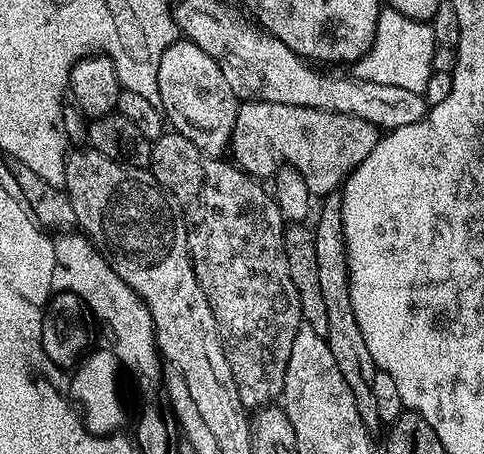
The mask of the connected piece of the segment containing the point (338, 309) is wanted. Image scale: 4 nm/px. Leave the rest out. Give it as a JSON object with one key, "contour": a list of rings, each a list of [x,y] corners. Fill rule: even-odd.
{"contour":[[[330,196],[323,202],[326,203],[318,214],[318,223],[313,223],[312,229],[316,240],[320,289],[324,296],[324,304],[328,308],[326,343],[332,348],[332,356],[336,356],[336,368],[344,372],[344,380],[348,380],[348,388],[352,388],[352,396],[356,396],[356,412],[360,412],[360,420],[364,420],[367,430],[377,432],[378,429],[383,429],[384,423],[376,412],[376,396],[372,392],[376,367],[372,360],[372,352],[368,352],[368,344],[364,344],[360,324],[356,324],[356,312],[352,312],[348,256],[342,227],[342,199],[338,196]]]}

